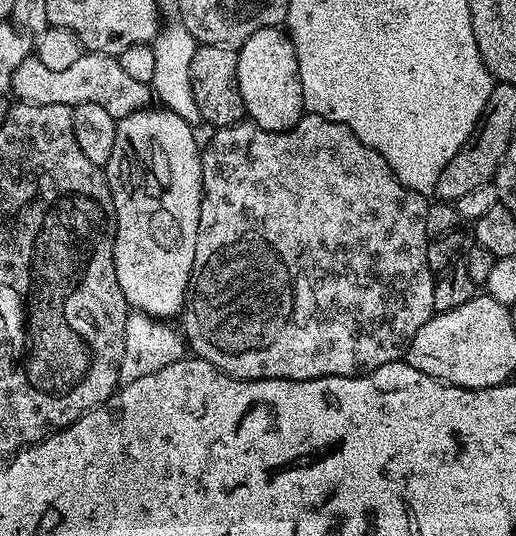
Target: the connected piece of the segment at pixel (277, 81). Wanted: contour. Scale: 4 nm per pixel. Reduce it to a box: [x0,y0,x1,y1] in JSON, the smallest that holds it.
[237,28,305,133]

